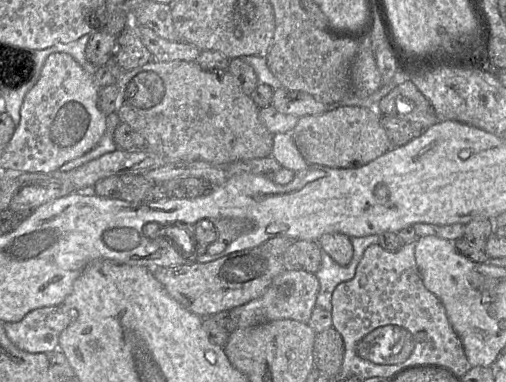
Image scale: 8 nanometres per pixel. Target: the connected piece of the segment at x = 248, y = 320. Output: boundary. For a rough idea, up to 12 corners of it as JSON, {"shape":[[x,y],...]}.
{"shape":[[283,270],[260,297],[229,310],[231,328],[307,324],[315,273]]}

